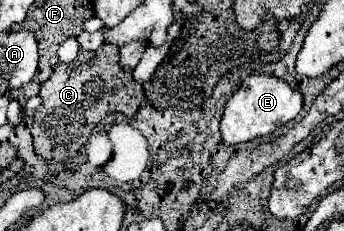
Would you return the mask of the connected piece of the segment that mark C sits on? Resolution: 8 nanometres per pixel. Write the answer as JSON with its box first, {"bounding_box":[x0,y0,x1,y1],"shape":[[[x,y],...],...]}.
{"bounding_box":[33,45,143,161],"shape":[[[101,45],[97,51],[79,51],[73,63],[57,63],[51,77],[41,85],[43,103],[33,115],[33,147],[43,161],[67,161],[89,141],[93,129],[107,113],[123,113],[133,119],[141,101],[143,87],[119,65],[119,47]]]}

